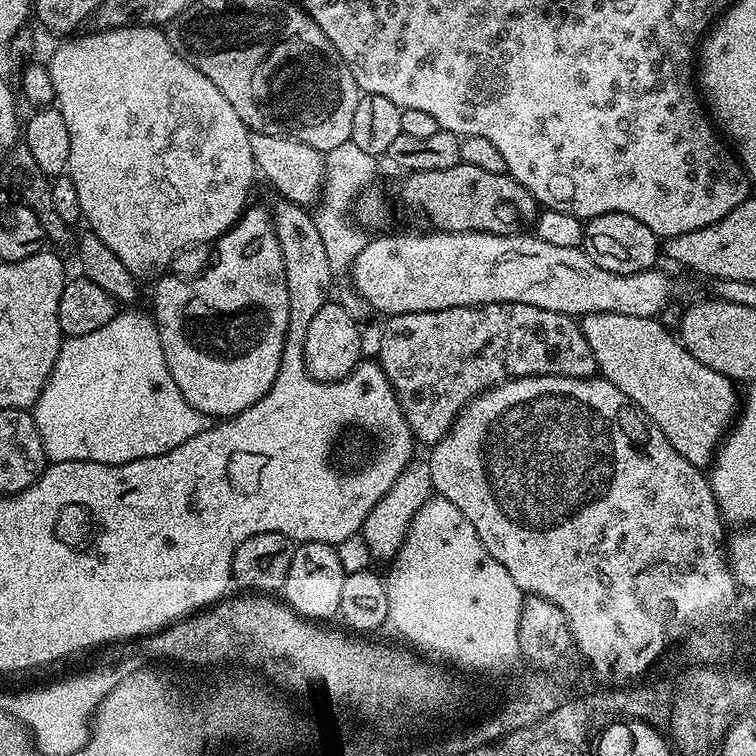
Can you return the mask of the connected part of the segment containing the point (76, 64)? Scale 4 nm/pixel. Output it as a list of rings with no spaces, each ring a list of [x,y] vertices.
[[[130,24],[126,28],[109,28],[94,30],[90,36],[73,35],[64,38],[60,45],[52,52],[52,57],[46,60],[50,81],[53,83],[55,107],[59,108],[62,118],[66,122],[66,130],[70,130],[70,158],[67,160],[67,175],[74,182],[78,191],[79,205],[82,206],[82,218],[88,225],[89,231],[95,233],[106,246],[113,250],[121,259],[122,264],[130,270],[137,279],[153,279],[165,273],[178,252],[192,244],[202,244],[210,240],[215,241],[224,235],[243,215],[249,203],[248,196],[257,179],[258,169],[253,161],[253,151],[250,148],[250,130],[238,118],[234,106],[226,102],[222,90],[202,74],[202,70],[195,68],[186,58],[182,58],[170,46],[167,35],[159,27],[146,24]]]

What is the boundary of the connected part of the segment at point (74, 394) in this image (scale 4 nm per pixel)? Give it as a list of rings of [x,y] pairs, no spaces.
[[[117,311],[116,316],[99,330],[90,334],[67,337],[58,350],[54,370],[31,409],[36,419],[38,434],[42,438],[44,455],[49,461],[89,460],[103,464],[125,464],[138,458],[150,458],[190,442],[206,427],[206,417],[186,398],[174,383],[174,374],[166,366],[166,354],[162,350],[160,330],[147,311]]]

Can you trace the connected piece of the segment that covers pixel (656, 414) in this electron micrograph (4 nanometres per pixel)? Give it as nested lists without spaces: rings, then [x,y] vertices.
[[[592,312],[579,321],[579,326],[594,354],[599,375],[622,390],[628,401],[636,405],[654,426],[658,426],[658,430],[662,430],[670,446],[674,446],[686,462],[701,470],[707,469],[730,421],[738,412],[738,392],[736,396],[737,385],[734,381],[698,362],[698,358],[691,356],[679,339],[660,324],[659,319],[617,312]]]

